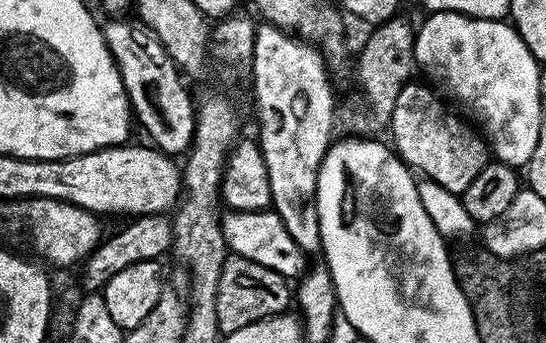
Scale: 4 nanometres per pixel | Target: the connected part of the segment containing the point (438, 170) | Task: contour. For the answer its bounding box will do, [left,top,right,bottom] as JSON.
[390,80,490,195]

